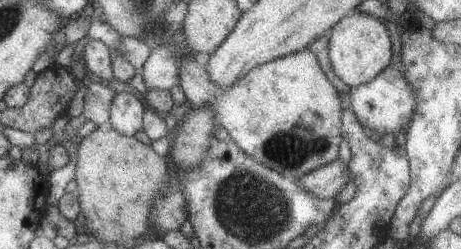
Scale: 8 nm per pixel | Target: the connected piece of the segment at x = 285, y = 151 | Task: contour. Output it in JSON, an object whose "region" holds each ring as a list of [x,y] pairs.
{"region":[[[305,48],[254,66],[243,78],[225,89],[220,89],[208,79],[202,63],[194,56],[181,57],[178,60],[178,71],[178,85],[186,96],[186,107],[205,107],[213,113],[216,124],[225,128],[231,141],[245,154],[255,158],[259,164],[282,174],[285,178],[298,179],[301,175],[338,158],[337,148],[342,140],[342,108],[337,91],[327,80],[317,58],[309,49]]]}

